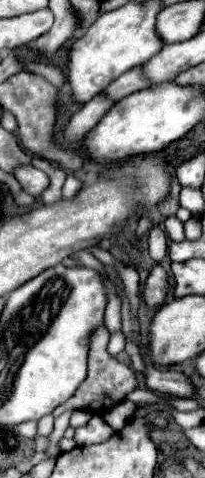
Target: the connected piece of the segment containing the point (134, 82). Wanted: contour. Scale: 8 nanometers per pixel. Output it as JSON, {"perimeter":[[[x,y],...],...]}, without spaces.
{"perimeter":[[[134,67],[130,69],[128,73],[120,75],[120,79],[112,81],[112,85],[108,89],[104,89],[102,93],[112,99],[112,101],[120,101],[122,97],[134,93],[134,91],[140,91],[140,89],[146,89],[148,87],[148,81],[142,77],[142,71],[140,67]]]}

